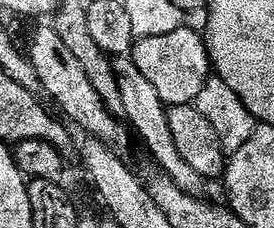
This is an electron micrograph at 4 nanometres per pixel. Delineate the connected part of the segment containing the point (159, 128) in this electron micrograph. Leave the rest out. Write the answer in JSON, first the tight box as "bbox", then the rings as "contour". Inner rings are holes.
{"bbox":[112,56,207,194],"contour":[[[129,56],[116,57],[112,63],[113,72],[118,78],[119,93],[123,96],[125,112],[123,116],[128,127],[135,133],[136,139],[138,136],[153,151],[154,158],[158,160],[154,161],[159,165],[161,171],[166,172],[180,188],[194,194],[204,193],[207,182],[199,174],[195,174],[195,170],[191,170],[191,166],[187,166],[187,162],[183,162],[183,154],[179,154],[179,149],[175,146],[175,138],[171,135],[169,108],[159,98],[155,86],[151,86],[151,82],[147,82],[143,70],[139,70],[139,66],[135,66],[135,62]]]}

